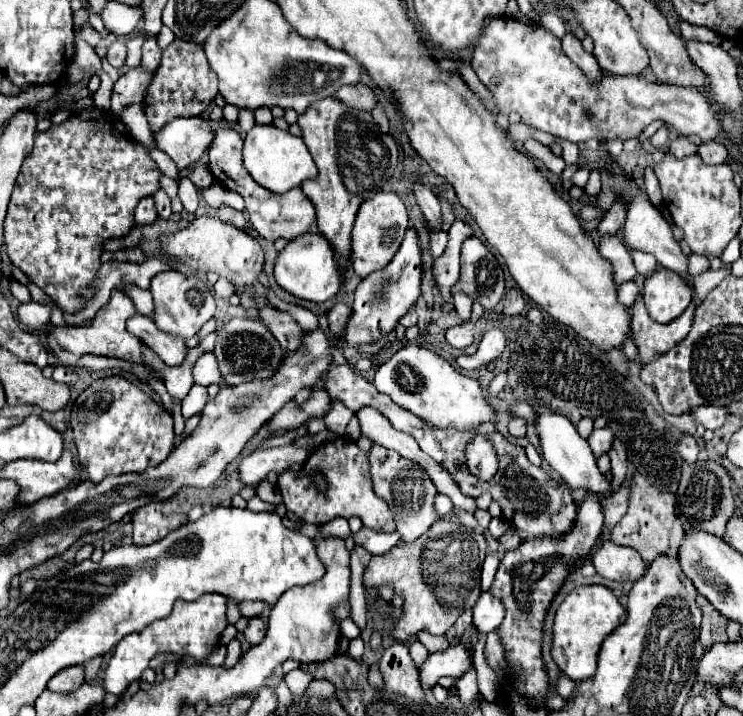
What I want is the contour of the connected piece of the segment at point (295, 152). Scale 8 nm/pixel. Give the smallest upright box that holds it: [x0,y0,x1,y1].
[242,125,316,193]

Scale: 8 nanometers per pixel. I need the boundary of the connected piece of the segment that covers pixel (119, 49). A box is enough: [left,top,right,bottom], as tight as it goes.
[106,41,126,69]

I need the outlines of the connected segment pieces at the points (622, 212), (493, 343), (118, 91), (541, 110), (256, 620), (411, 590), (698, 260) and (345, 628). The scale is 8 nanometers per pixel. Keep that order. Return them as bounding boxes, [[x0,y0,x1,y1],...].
[[598,199,626,235],[456,329,506,371],[112,69,152,113],[472,15,724,143],[242,617,266,645],[364,519,488,639],[690,253,710,277],[340,617,362,640]]

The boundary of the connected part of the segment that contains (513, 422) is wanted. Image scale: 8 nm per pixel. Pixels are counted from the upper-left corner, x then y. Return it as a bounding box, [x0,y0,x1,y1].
[508,418,527,437]

